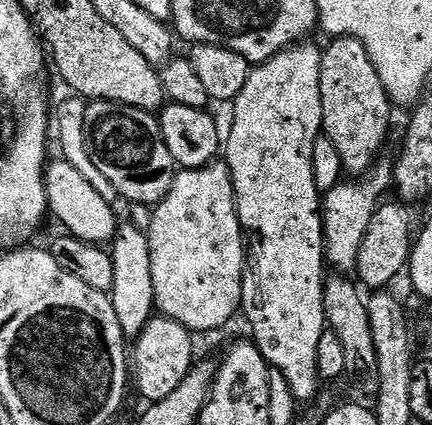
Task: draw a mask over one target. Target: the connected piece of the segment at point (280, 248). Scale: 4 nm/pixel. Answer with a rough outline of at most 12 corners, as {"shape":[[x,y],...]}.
{"shape":[[320,57],[253,66],[222,155],[256,284],[242,315],[320,391]]}

